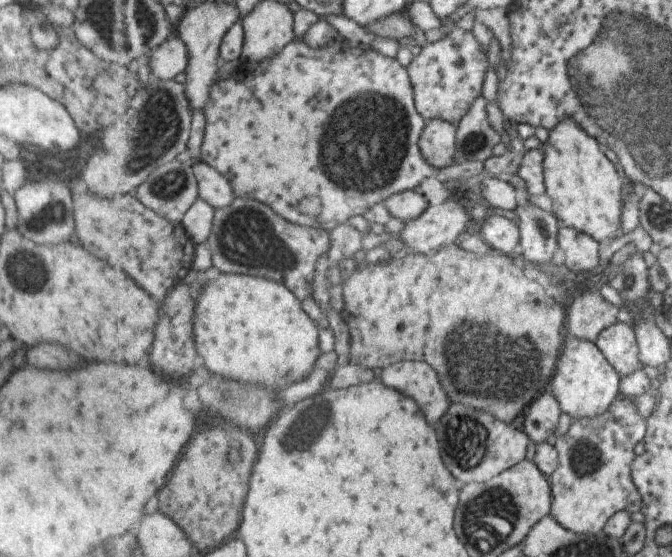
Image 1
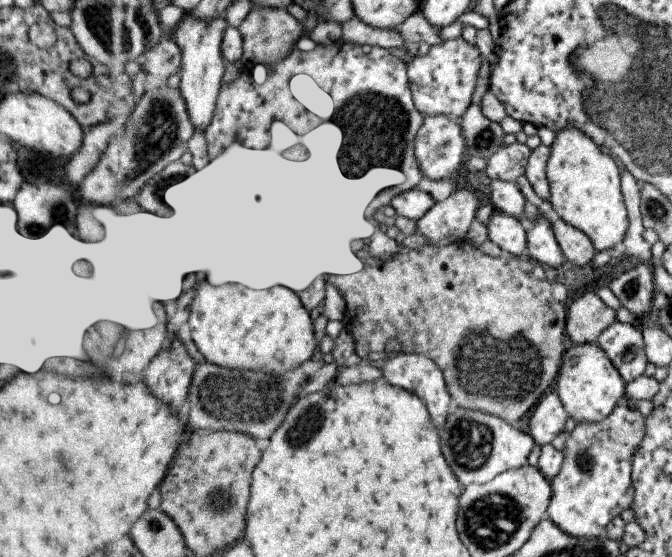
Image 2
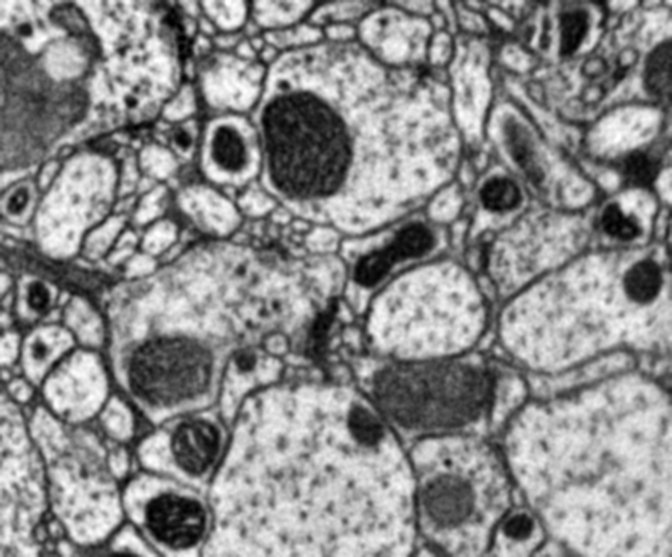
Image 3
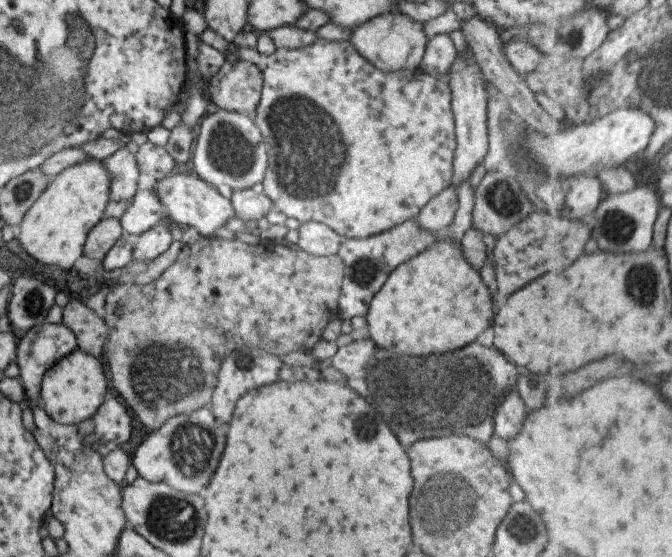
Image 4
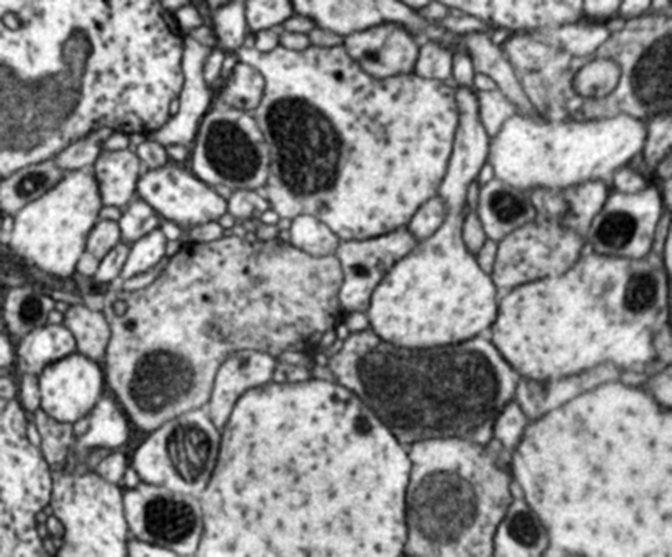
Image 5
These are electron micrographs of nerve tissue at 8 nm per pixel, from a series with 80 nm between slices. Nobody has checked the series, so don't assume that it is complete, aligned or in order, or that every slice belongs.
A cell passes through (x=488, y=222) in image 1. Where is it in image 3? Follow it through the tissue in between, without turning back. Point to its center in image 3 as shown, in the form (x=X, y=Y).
(x=155, y=239)

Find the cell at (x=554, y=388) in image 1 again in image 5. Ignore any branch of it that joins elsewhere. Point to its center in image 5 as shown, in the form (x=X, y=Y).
(x=68, y=389)

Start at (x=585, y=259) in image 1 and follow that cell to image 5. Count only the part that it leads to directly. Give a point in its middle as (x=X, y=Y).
(x=101, y=239)

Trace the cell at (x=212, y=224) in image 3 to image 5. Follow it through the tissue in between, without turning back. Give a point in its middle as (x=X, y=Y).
(x=180, y=197)

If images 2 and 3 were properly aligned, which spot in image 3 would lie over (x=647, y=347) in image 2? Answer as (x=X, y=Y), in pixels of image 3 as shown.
(x=24, y=347)

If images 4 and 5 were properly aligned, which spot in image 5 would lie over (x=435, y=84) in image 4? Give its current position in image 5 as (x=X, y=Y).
(x=435, y=84)

